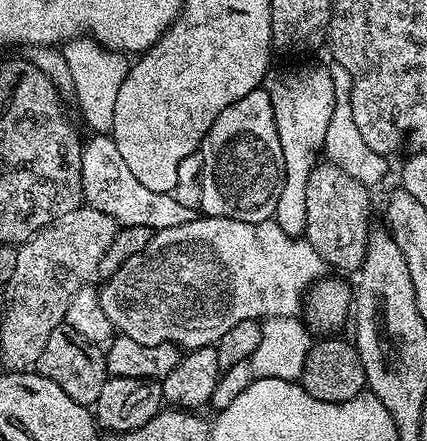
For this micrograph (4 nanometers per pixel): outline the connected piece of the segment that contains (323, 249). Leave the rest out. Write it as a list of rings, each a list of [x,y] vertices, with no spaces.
[[[327,162],[317,163],[316,167],[313,168],[312,173],[310,174],[310,182],[306,182],[306,230],[304,231],[304,236],[310,242],[310,246],[314,246],[314,250],[318,250],[318,254],[323,258],[325,265],[328,265],[331,269],[332,267],[337,268],[337,270],[340,271],[337,273],[359,273],[362,262],[366,258],[366,250],[368,249],[368,233],[370,231],[370,225],[368,225],[368,223],[372,220],[372,200],[368,197],[368,192],[370,192],[369,185],[358,182],[358,178],[350,178],[350,174],[346,174],[346,170],[342,170],[338,166],[334,166]]]

